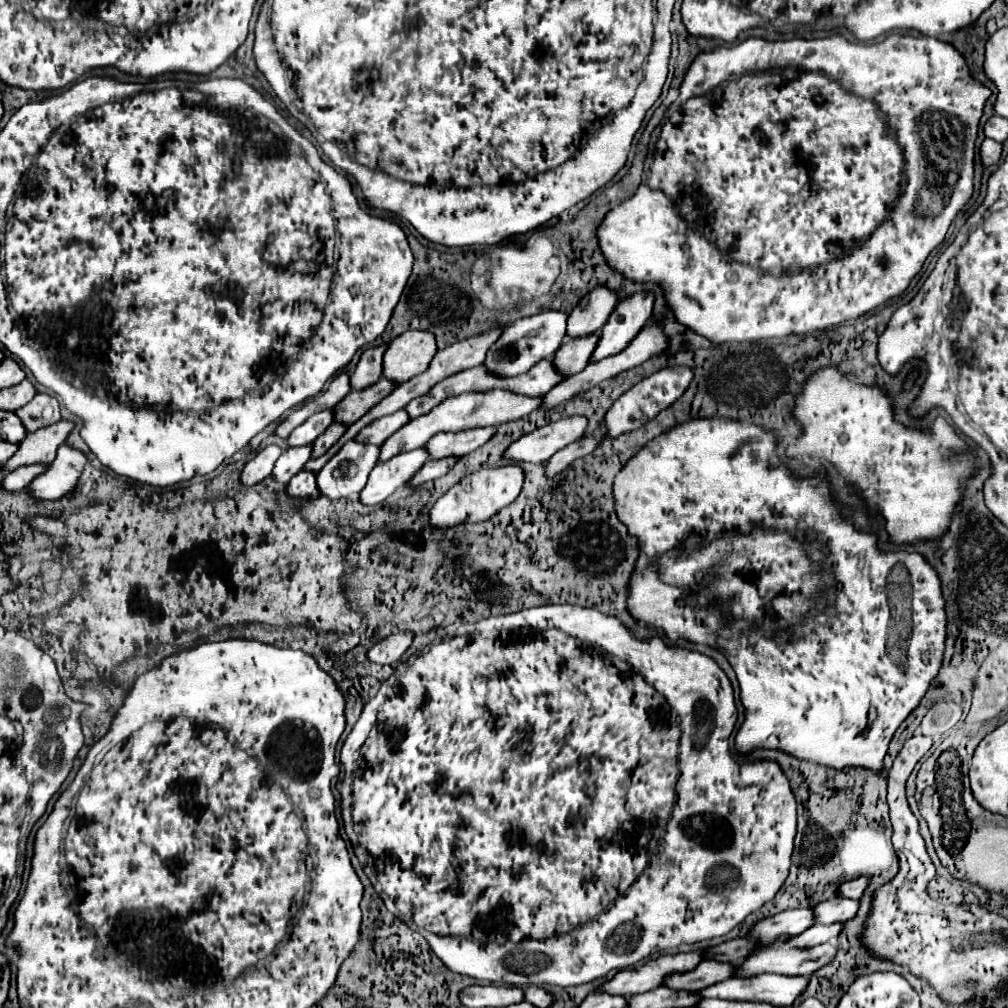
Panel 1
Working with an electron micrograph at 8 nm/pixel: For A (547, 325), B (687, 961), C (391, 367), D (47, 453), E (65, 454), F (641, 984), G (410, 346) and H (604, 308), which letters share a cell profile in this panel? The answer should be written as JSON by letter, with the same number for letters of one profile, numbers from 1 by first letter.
{"A":1,"B":2,"C":3,"D":4,"E":5,"F":2,"G":3,"H":6}

